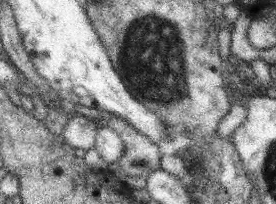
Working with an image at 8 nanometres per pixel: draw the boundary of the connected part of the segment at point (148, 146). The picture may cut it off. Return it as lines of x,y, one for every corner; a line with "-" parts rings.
117,117
103,123
115,131
122,140
123,152
117,159
117,164
130,177
144,177
159,168
160,153
156,144
142,134
139,134
126,120

